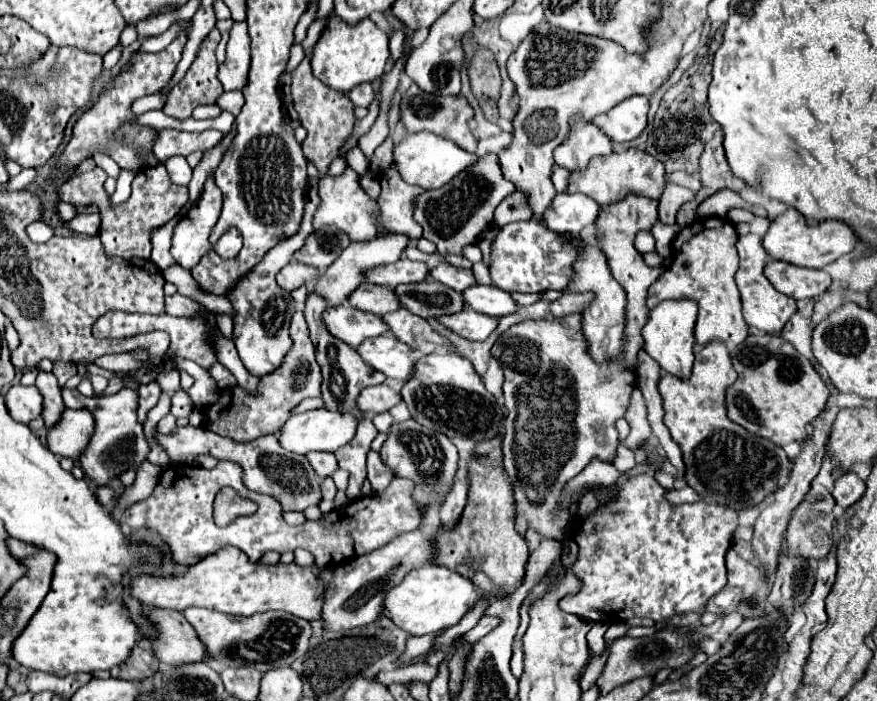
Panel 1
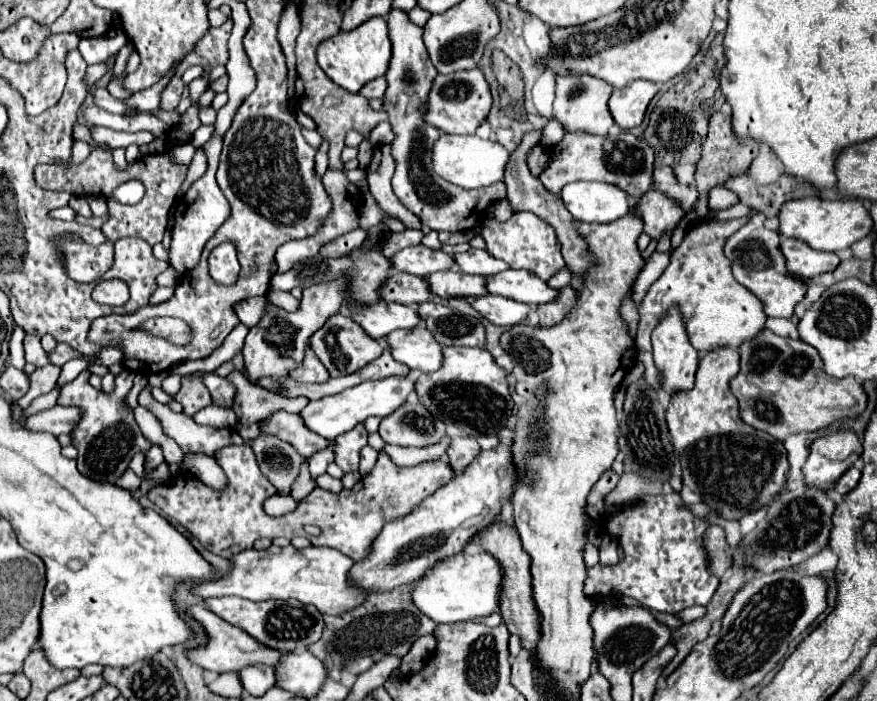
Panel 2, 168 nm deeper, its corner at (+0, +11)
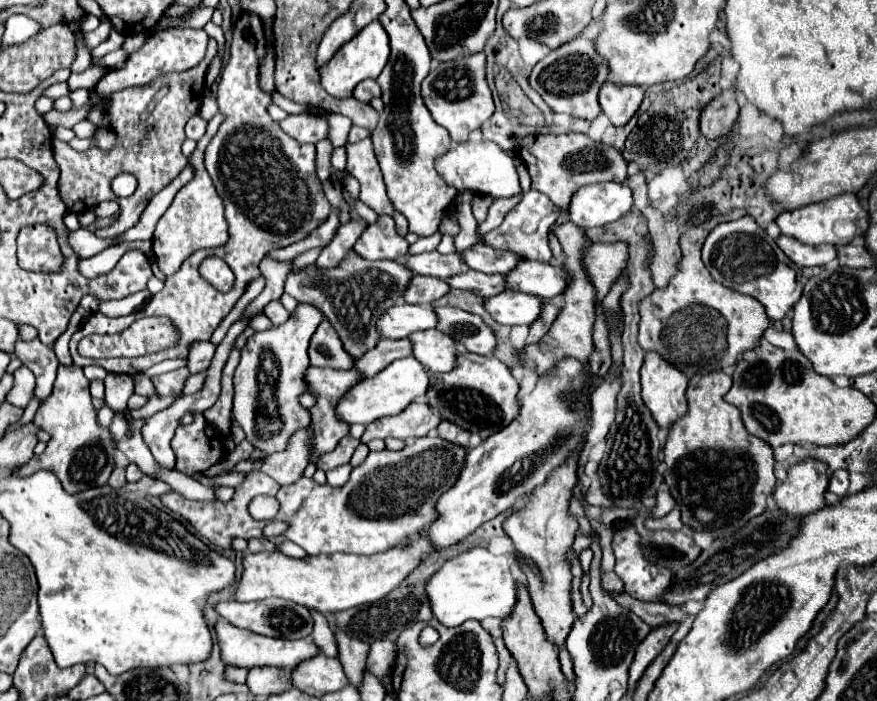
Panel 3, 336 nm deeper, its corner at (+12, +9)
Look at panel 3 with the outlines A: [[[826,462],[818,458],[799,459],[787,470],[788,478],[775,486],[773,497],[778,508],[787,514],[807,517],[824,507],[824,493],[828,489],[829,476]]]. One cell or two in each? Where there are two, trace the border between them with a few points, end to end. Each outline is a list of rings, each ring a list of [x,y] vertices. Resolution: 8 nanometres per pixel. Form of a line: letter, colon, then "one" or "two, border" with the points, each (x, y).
A: one

